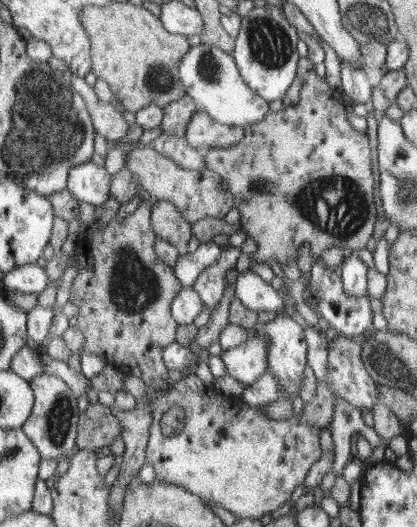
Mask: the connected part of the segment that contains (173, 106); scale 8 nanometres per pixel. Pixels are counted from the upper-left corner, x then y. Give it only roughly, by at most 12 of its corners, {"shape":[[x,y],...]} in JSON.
{"shape":[[188,95],[163,107],[154,134],[184,137],[197,104]]}

